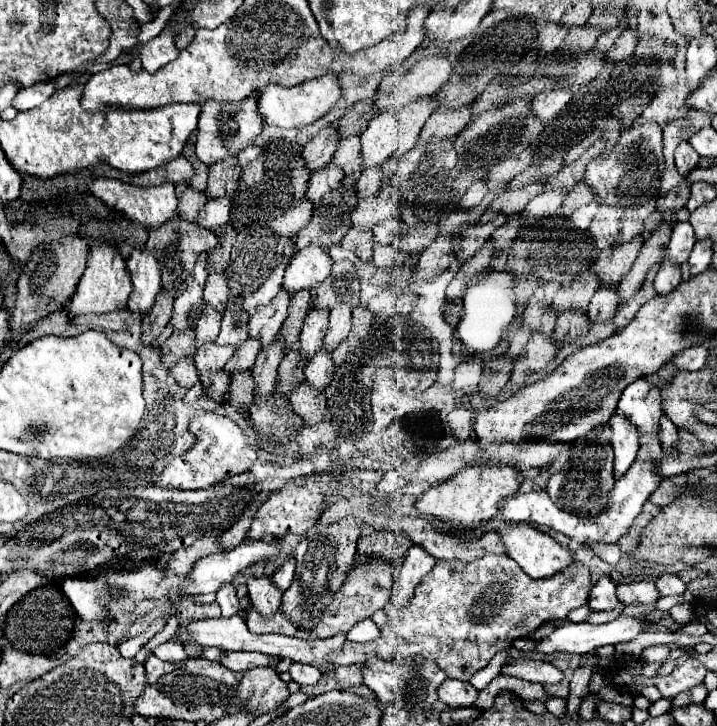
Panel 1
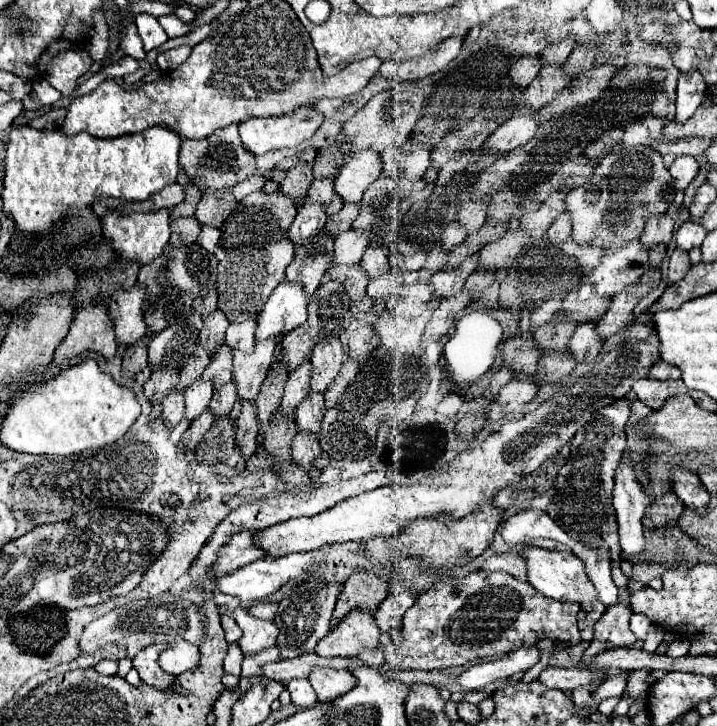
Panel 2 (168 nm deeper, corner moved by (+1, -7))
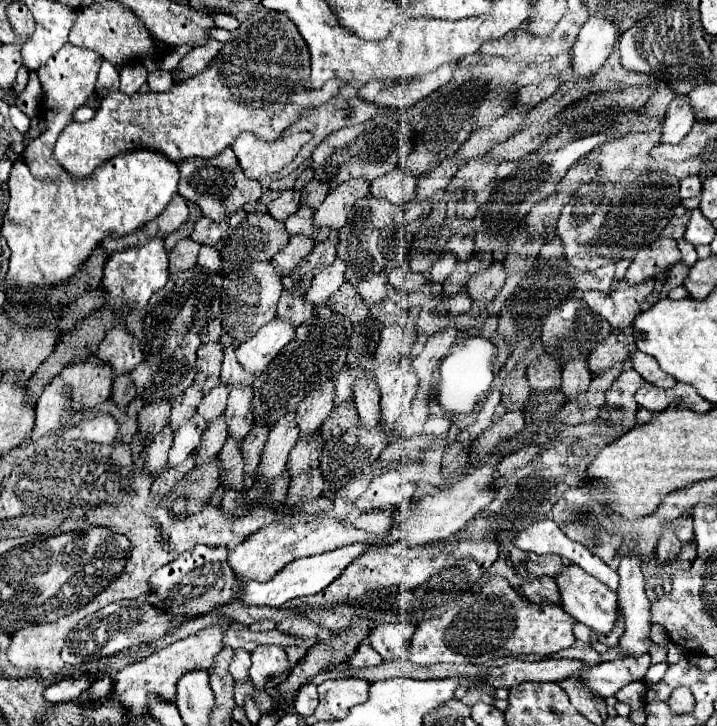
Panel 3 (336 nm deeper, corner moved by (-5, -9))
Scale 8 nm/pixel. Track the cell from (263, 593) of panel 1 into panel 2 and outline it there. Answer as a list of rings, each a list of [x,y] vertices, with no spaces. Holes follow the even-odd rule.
[[[239,606],[231,612],[231,616],[237,620],[239,628],[243,630],[243,636],[239,640],[239,646],[243,654],[255,654],[263,648],[269,648],[277,644],[277,624],[273,620],[261,620],[249,612],[249,608]]]

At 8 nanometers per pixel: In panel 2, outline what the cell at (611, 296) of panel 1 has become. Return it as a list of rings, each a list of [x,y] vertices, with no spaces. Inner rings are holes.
[[[581,322],[571,336],[569,350],[577,358],[577,362],[589,362],[595,360],[599,350],[603,346],[603,340],[597,334],[597,324],[595,322]]]

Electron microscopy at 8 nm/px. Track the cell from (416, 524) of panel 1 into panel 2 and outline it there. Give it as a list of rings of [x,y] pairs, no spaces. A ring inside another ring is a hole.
[[[503,552],[503,554],[495,554],[493,558],[489,558],[485,562],[483,568],[489,570],[505,570],[511,576],[515,576],[517,580],[525,580],[525,562],[517,552]]]

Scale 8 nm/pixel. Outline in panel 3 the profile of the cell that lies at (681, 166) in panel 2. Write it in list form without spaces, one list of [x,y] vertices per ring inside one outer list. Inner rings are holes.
[[[685,176],[681,178],[681,198],[693,198],[701,194],[701,178],[699,176]]]

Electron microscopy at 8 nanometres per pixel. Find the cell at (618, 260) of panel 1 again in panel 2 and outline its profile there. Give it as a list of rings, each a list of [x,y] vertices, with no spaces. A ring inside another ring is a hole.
[[[587,282],[579,290],[565,296],[561,310],[569,312],[571,318],[577,322],[585,322],[585,320],[597,322],[597,320],[601,320],[601,316],[609,308],[609,304],[611,304],[611,298],[599,296],[593,290],[593,286]]]

